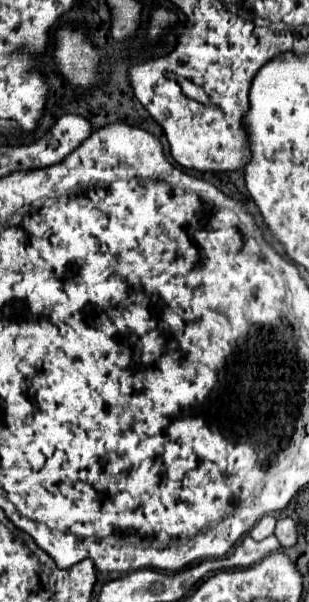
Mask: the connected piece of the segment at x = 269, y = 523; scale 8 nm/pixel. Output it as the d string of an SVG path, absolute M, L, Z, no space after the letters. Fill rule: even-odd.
M263 516L263 518L253 526L253 530L249 532L249 536L255 538L255 540L263 540L263 538L271 536L273 530L275 530L275 522L277 522L277 520L275 520L273 516Z

